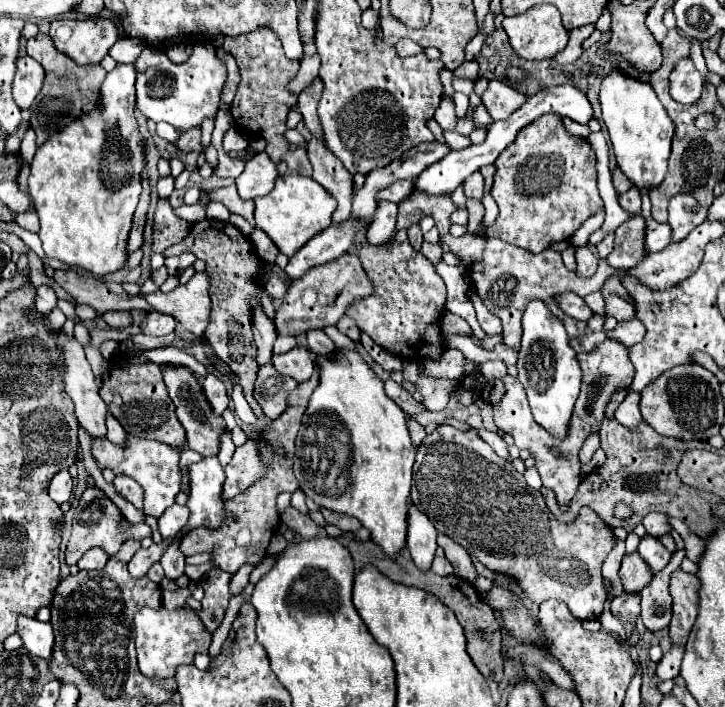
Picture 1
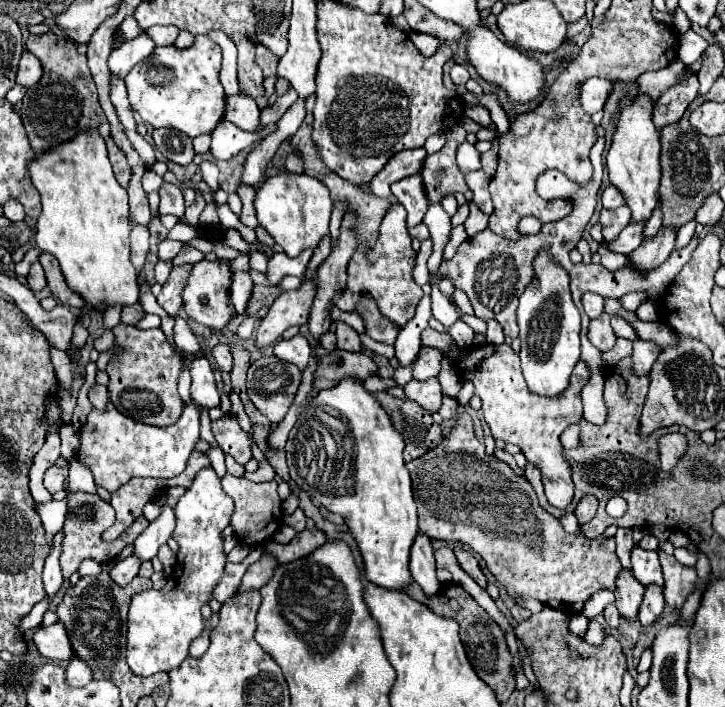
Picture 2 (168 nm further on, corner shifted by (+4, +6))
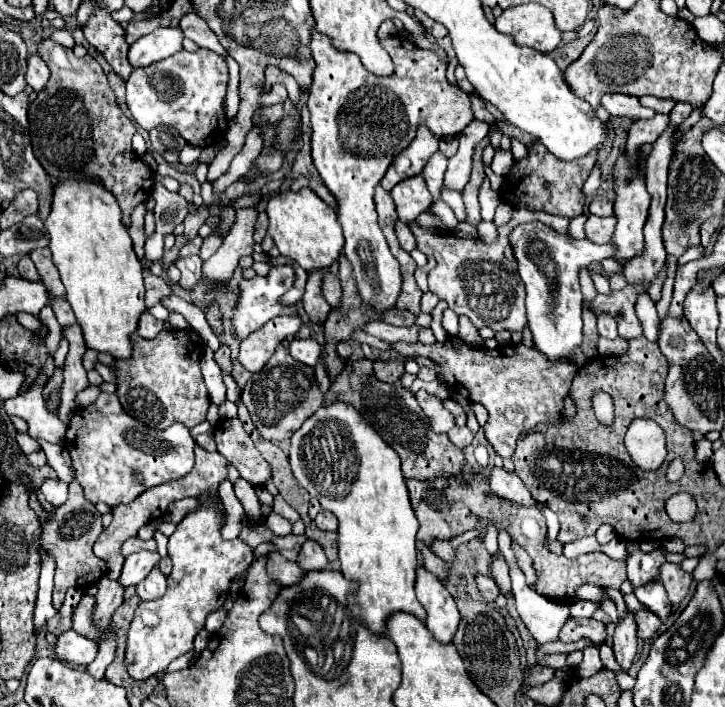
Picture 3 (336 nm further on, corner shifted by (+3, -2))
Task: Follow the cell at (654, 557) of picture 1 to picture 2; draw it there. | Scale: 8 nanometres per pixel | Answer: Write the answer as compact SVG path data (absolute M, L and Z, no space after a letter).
M635 548L631 552L631 562L633 562L633 572L635 578L647 588L651 584L655 586L663 586L663 574L661 574L661 564L657 558L657 552L651 550L643 550L643 548Z

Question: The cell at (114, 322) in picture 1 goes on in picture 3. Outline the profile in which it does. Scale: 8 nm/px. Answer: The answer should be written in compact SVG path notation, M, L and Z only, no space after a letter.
M144 312L142 316L140 316L140 322L138 322L138 330L136 330L136 334L138 336L142 336L142 338L154 338L160 330L162 330L162 320L156 320L150 312Z

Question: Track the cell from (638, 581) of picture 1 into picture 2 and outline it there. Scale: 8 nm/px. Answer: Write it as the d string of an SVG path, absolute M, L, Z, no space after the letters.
M623 570L621 576L617 578L617 588L615 588L615 598L617 598L615 606L623 620L629 620L629 622L637 620L637 610L643 600L643 592L645 588L635 580L633 572Z

